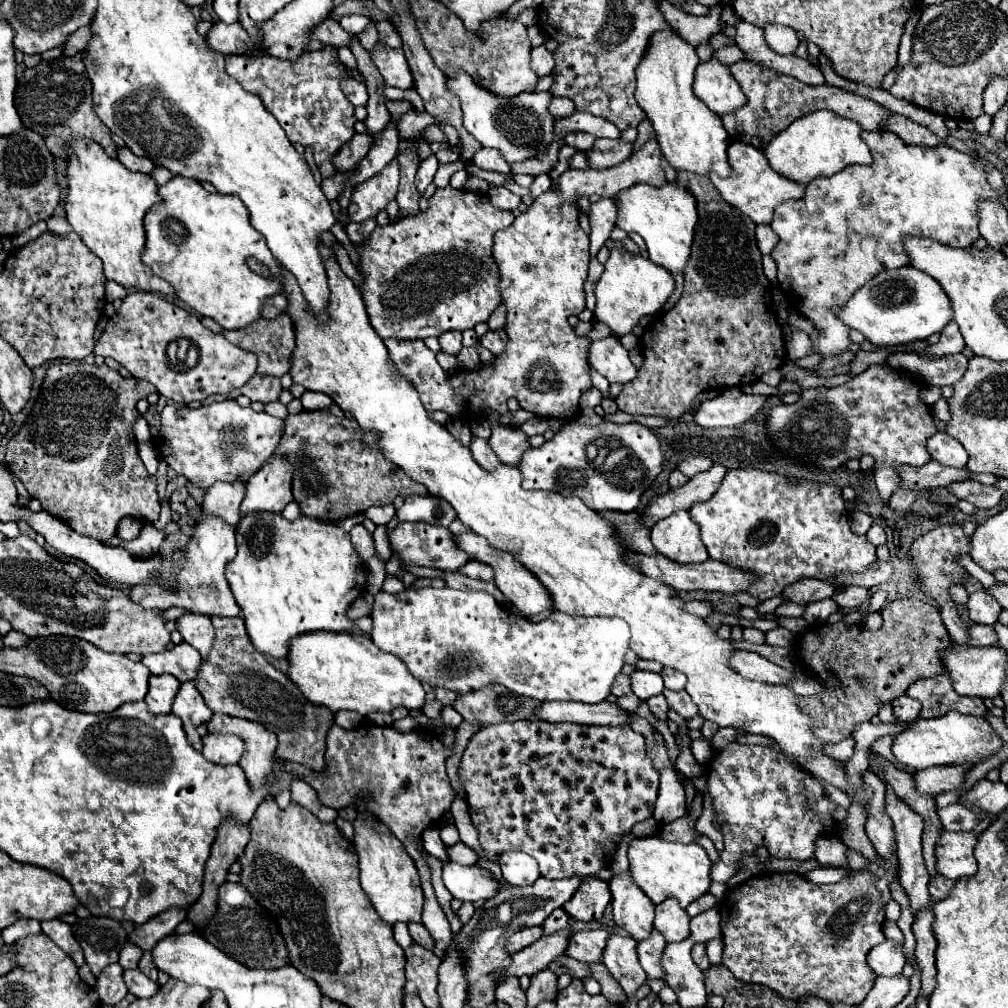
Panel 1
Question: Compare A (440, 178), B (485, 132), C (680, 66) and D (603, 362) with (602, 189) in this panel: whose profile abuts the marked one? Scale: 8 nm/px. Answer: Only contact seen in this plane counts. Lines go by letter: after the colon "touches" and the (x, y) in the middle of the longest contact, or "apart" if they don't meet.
A: apart
B: apart
C: touches (659, 146)
D: touches (588, 353)

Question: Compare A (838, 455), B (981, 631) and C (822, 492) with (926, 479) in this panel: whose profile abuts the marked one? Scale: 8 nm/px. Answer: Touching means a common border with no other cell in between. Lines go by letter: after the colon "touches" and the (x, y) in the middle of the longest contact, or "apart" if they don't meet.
A: touches (910, 465)
B: apart
C: apart

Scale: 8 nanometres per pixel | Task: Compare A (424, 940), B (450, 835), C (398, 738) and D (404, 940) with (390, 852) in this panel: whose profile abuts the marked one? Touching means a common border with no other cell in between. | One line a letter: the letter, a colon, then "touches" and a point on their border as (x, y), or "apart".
A: touches (415, 921)
B: apart
C: touches (420, 882)
D: touches (400, 921)

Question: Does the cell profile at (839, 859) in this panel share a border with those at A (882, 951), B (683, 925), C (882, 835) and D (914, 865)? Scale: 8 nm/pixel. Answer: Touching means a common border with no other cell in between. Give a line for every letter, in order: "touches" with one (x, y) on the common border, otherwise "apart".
A: apart
B: apart
C: apart
D: apart

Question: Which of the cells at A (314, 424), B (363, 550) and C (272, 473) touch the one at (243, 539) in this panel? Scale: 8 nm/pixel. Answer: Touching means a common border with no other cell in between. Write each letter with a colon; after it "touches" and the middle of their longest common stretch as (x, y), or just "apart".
A: touches (318, 519)
B: touches (355, 549)
C: touches (260, 512)

